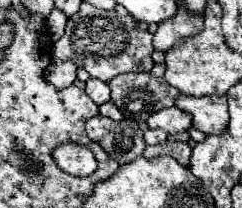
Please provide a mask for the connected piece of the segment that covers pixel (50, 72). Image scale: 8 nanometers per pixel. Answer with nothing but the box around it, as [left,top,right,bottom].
[44,60,76,88]

